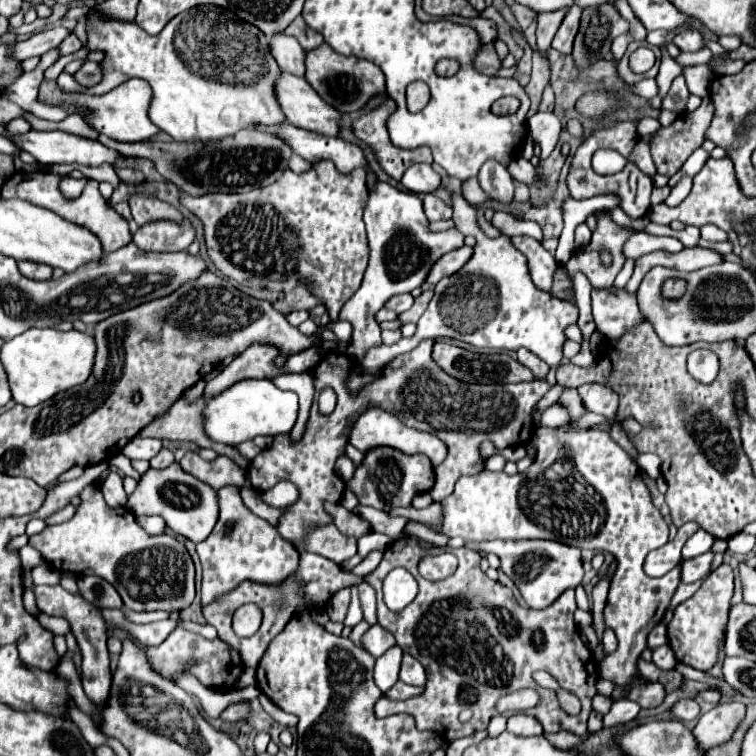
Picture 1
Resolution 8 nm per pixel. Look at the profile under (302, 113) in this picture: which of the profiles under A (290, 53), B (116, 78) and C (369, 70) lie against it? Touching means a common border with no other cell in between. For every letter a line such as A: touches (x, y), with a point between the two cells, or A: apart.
A: touches (293, 74)
B: touches (277, 98)
C: touches (321, 96)

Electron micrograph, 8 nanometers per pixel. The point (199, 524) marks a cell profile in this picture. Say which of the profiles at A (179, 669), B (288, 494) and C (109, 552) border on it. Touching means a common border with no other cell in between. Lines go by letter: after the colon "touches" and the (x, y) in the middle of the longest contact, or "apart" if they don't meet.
A: apart
B: apart
C: touches (130, 511)

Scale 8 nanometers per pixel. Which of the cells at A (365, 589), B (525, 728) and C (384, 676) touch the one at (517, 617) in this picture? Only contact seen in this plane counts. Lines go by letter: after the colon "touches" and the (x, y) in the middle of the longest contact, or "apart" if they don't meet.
A: touches (375, 598)
B: touches (536, 720)
C: touches (400, 647)

